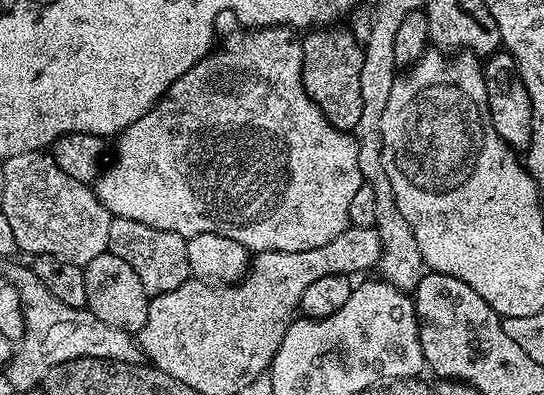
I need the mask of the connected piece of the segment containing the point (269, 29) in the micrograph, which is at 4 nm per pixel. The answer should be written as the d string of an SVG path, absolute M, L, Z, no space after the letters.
M260 26L239 30L233 31L224 40L223 50L216 49L197 64L193 64L193 68L189 68L185 76L181 76L172 84L169 93L158 106L154 106L141 120L137 120L129 129L118 135L116 142L119 143L113 146L113 157L106 169L100 173L93 189L101 204L105 204L112 216L137 220L141 224L149 224L149 228L161 228L165 232L177 232L186 239L198 234L229 236L229 240L237 240L237 244L241 244L249 252L305 252L309 248L321 248L321 244L329 244L329 240L341 236L341 232L345 232L351 225L349 204L357 193L357 188L365 184L361 168L357 164L358 141L348 131L332 126L331 121L321 112L321 108L317 108L315 101L305 92L303 44L294 29L286 26Z

